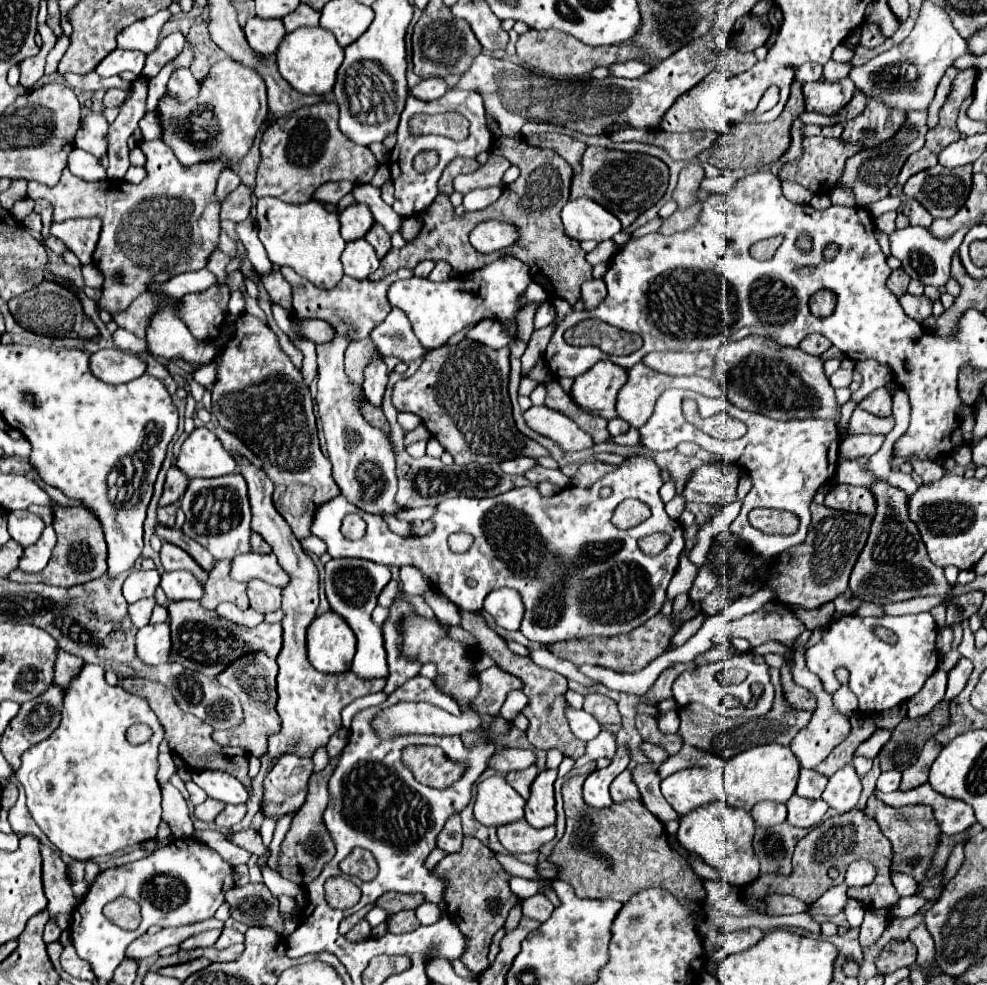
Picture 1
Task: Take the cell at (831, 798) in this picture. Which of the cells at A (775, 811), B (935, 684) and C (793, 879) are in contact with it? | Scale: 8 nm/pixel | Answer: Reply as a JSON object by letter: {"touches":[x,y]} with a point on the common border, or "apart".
{"A":"apart","B":"apart","C":{"touches":[847,811]}}

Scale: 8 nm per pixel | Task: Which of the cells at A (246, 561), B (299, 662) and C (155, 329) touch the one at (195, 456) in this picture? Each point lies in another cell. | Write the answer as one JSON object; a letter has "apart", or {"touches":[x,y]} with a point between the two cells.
{"A":"apart","B":{"touches":[234,461]},"C":"apart"}

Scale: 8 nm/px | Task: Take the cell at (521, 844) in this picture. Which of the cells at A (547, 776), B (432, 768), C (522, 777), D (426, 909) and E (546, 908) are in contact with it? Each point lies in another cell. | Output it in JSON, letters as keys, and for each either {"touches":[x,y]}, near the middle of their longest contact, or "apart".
{"A":{"touches":[535,827]},"B":"apart","C":"apart","D":"apart","E":"apart"}

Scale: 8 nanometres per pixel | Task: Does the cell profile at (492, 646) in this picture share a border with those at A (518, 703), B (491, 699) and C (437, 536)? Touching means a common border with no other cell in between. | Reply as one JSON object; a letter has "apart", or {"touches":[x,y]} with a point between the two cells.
{"A":{"touches":[528,700]},"B":{"touches":[512,675]},"C":{"touches":[466,610]}}

